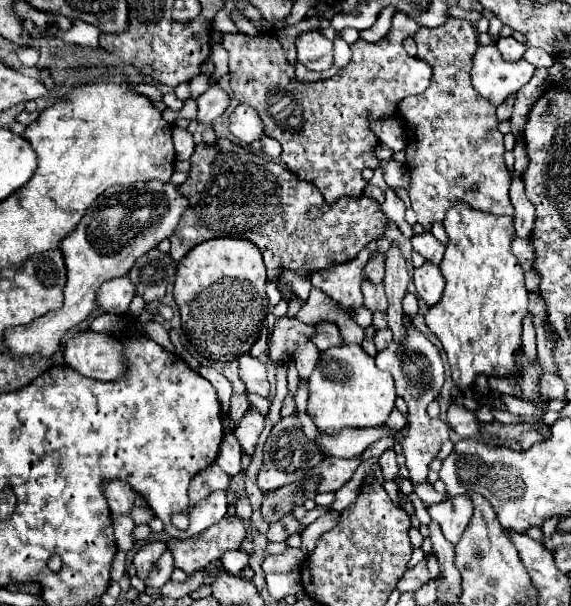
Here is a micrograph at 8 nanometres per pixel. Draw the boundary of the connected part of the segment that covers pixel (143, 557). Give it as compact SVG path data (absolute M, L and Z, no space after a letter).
M153 540L153 542L145 544L145 546L141 546L141 550L139 550L139 552L135 554L135 558L133 558L133 564L135 564L135 568L137 568L137 576L139 576L141 580L147 578L147 574L149 574L151 568L155 566L157 558L159 558L165 550L167 550L165 542L159 542L159 540Z

